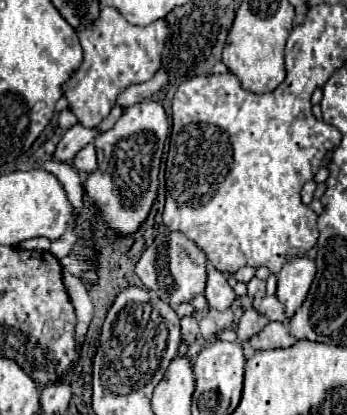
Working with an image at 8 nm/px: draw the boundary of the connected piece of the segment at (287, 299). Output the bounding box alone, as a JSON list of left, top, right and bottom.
[278,255,316,317]

